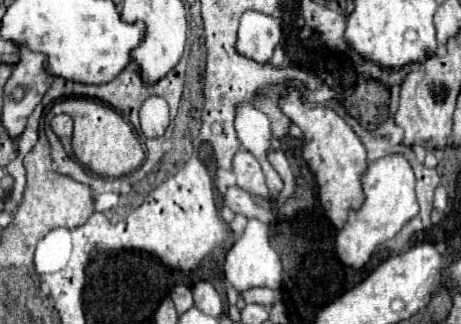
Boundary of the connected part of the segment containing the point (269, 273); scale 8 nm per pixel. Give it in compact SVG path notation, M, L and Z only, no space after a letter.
M251 219L243 231L243 235L229 249L223 265L223 273L229 285L233 285L239 293L253 287L281 287L281 257L269 243L269 227L257 219Z

